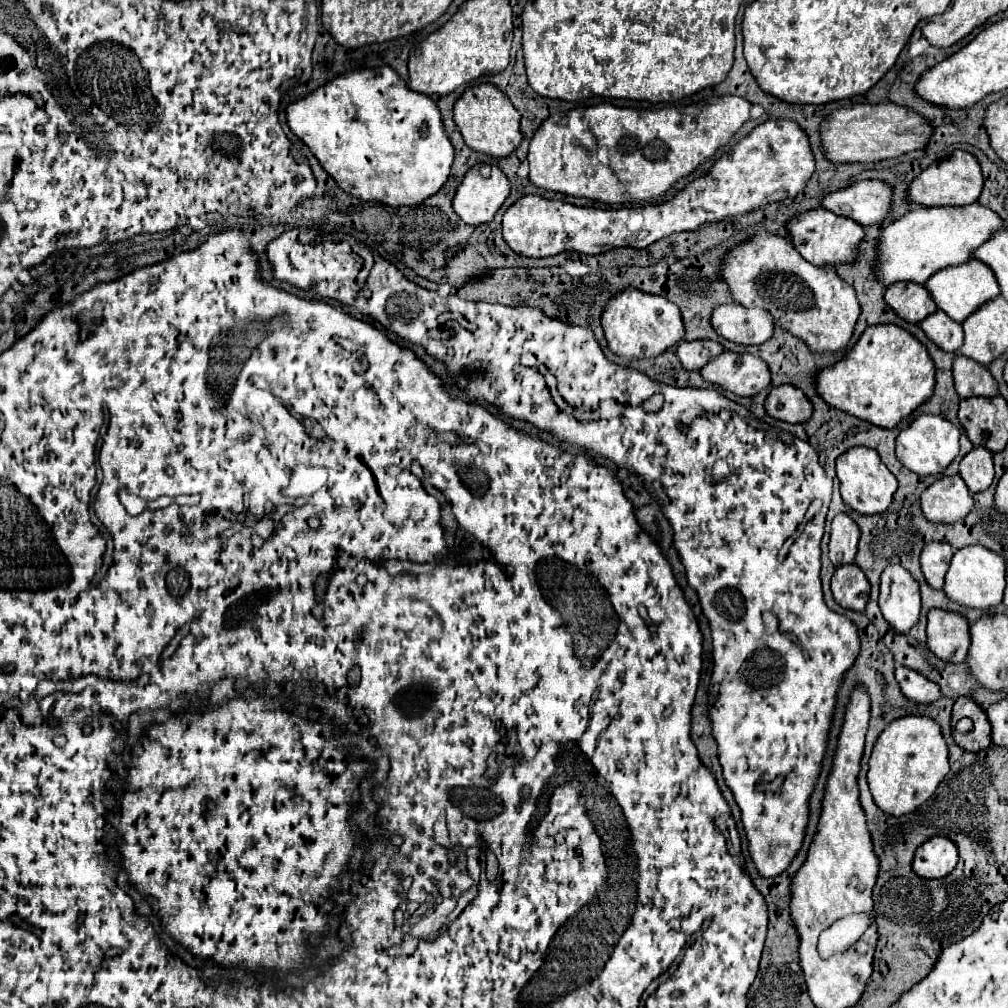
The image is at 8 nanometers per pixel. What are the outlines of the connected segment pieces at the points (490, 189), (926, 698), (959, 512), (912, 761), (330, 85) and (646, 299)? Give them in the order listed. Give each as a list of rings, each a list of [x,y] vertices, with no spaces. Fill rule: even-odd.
[[[491,166],[487,178],[481,176],[479,168],[471,168],[457,188],[453,210],[465,224],[479,226],[493,220],[507,196],[509,180],[497,166]]]
[[[897,668],[895,678],[899,682],[899,688],[903,696],[915,704],[933,704],[937,698],[941,698],[941,690],[935,682],[923,678],[923,674],[909,670],[909,668]]]
[[[959,474],[937,480],[921,494],[921,508],[929,522],[955,524],[963,520],[973,506],[973,494]]]
[[[905,716],[891,722],[877,738],[869,758],[867,782],[875,804],[885,814],[903,816],[929,800],[947,772],[949,754],[937,722],[927,716]]]
[[[389,66],[337,76],[311,92],[307,98],[289,104],[287,124],[293,134],[297,134],[309,146],[327,174],[335,178],[337,186],[355,198],[381,202],[393,208],[421,204],[437,194],[449,180],[455,148],[445,132],[445,124],[435,102],[429,96],[407,88],[405,80],[399,78]]]
[[[625,290],[615,296],[603,310],[601,326],[605,330],[607,346],[623,360],[657,358],[665,350],[677,346],[685,336],[685,326],[679,308],[663,296],[645,294],[641,290]]]

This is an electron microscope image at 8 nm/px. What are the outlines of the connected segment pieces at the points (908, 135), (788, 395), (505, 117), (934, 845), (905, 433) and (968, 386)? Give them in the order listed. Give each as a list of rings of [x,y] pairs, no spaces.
[[[893,102],[881,104],[853,104],[835,110],[821,126],[823,150],[833,162],[879,162],[885,158],[899,158],[901,154],[925,148],[935,128],[915,110],[895,106]]]
[[[791,384],[777,386],[769,392],[765,400],[765,410],[769,416],[783,420],[783,422],[805,422],[811,418],[811,400]]]
[[[477,84],[465,90],[465,94],[455,102],[453,106],[455,124],[459,132],[465,138],[465,144],[471,150],[495,156],[495,158],[507,158],[513,150],[519,148],[523,134],[519,128],[519,112],[511,104],[511,100],[493,84]]]
[[[933,836],[917,848],[913,858],[913,872],[927,880],[943,878],[955,868],[957,858],[957,848],[951,840]]]
[[[923,414],[913,420],[913,424],[899,432],[897,436],[897,460],[919,476],[941,474],[959,454],[959,428],[953,426],[943,416]]]
[[[961,354],[953,362],[953,378],[955,378],[955,390],[959,398],[971,398],[971,396],[991,398],[999,394],[997,382],[991,376],[991,372],[985,366],[969,358],[963,358]]]

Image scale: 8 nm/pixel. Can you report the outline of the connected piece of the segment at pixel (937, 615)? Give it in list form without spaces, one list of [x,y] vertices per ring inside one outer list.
[[[931,610],[927,624],[927,646],[943,662],[963,662],[969,648],[969,624],[963,616]]]

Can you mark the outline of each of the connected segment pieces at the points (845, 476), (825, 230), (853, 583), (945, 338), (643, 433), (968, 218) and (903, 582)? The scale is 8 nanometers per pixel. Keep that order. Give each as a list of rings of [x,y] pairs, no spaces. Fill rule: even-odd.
[[[851,448],[845,454],[841,454],[837,458],[837,478],[841,482],[841,496],[845,506],[865,516],[883,514],[891,504],[893,492],[897,490],[895,476],[887,470],[879,454],[871,448]]]
[[[815,208],[811,212],[799,214],[789,222],[789,232],[793,238],[793,246],[803,258],[807,258],[815,266],[827,268],[837,268],[839,264],[855,262],[859,256],[859,246],[865,240],[865,230],[863,226],[859,226],[859,222],[837,216],[825,208]]]
[[[855,564],[839,566],[831,578],[831,592],[839,606],[855,612],[863,612],[869,600],[869,582],[863,570]]]
[[[943,310],[927,316],[921,322],[923,332],[945,352],[957,352],[963,344],[963,328],[955,320],[951,320]]]
[[[291,228],[267,244],[265,256],[271,264],[273,280],[287,282],[301,290],[313,290],[319,298],[349,304],[361,314],[371,316],[387,332],[393,332],[409,346],[419,344],[431,356],[445,362],[447,372],[457,378],[455,384],[469,400],[487,402],[493,408],[503,410],[507,418],[527,422],[537,430],[553,434],[561,442],[593,452],[597,458],[611,460],[617,468],[637,474],[645,484],[653,480],[663,484],[671,506],[669,512],[665,512],[665,518],[673,528],[673,546],[679,552],[687,582],[695,588],[711,628],[711,684],[719,688],[719,694],[707,716],[711,722],[711,734],[717,742],[717,758],[723,768],[723,778],[741,808],[749,856],[757,872],[763,878],[781,874],[801,846],[807,824],[807,800],[813,792],[815,776],[819,774],[819,764],[825,754],[835,694],[843,674],[859,654],[859,634],[855,624],[829,610],[823,602],[819,580],[821,562],[817,556],[821,554],[819,544],[833,486],[831,478],[827,478],[819,464],[815,450],[789,432],[781,430],[777,434],[769,424],[763,426],[763,422],[747,408],[721,396],[717,390],[659,384],[637,370],[609,362],[591,330],[551,320],[537,308],[469,302],[457,296],[449,296],[447,306],[447,298],[409,282],[393,264],[379,258],[379,254],[375,254],[375,266],[367,276],[371,298],[363,298],[355,284],[363,260],[353,244],[353,238],[327,234],[323,242],[303,246],[299,242],[299,228]],[[527,354],[533,354],[533,366],[523,362],[523,356]],[[539,366],[545,366],[557,378],[559,394],[569,410],[561,410],[553,402],[549,386],[545,386],[545,378],[539,374]],[[655,394],[665,398],[663,408],[647,412],[643,404]],[[719,460],[729,468],[725,476],[713,472],[713,466]],[[815,498],[819,498],[823,506],[811,522],[813,528],[809,524],[809,532],[795,542],[797,552],[791,552],[779,562],[777,552],[791,536],[791,530],[797,530]],[[765,612],[775,616],[779,626],[777,634],[767,632],[763,620]]]
[[[977,202],[951,208],[919,206],[883,230],[879,242],[877,278],[885,286],[893,282],[925,284],[935,270],[971,260],[971,250],[979,248],[979,244],[987,242],[987,238],[993,238],[999,230],[1005,230],[1005,222],[999,218],[999,214]]]
[[[887,566],[881,574],[879,608],[889,628],[897,634],[907,634],[917,624],[921,612],[919,584],[903,566]]]

